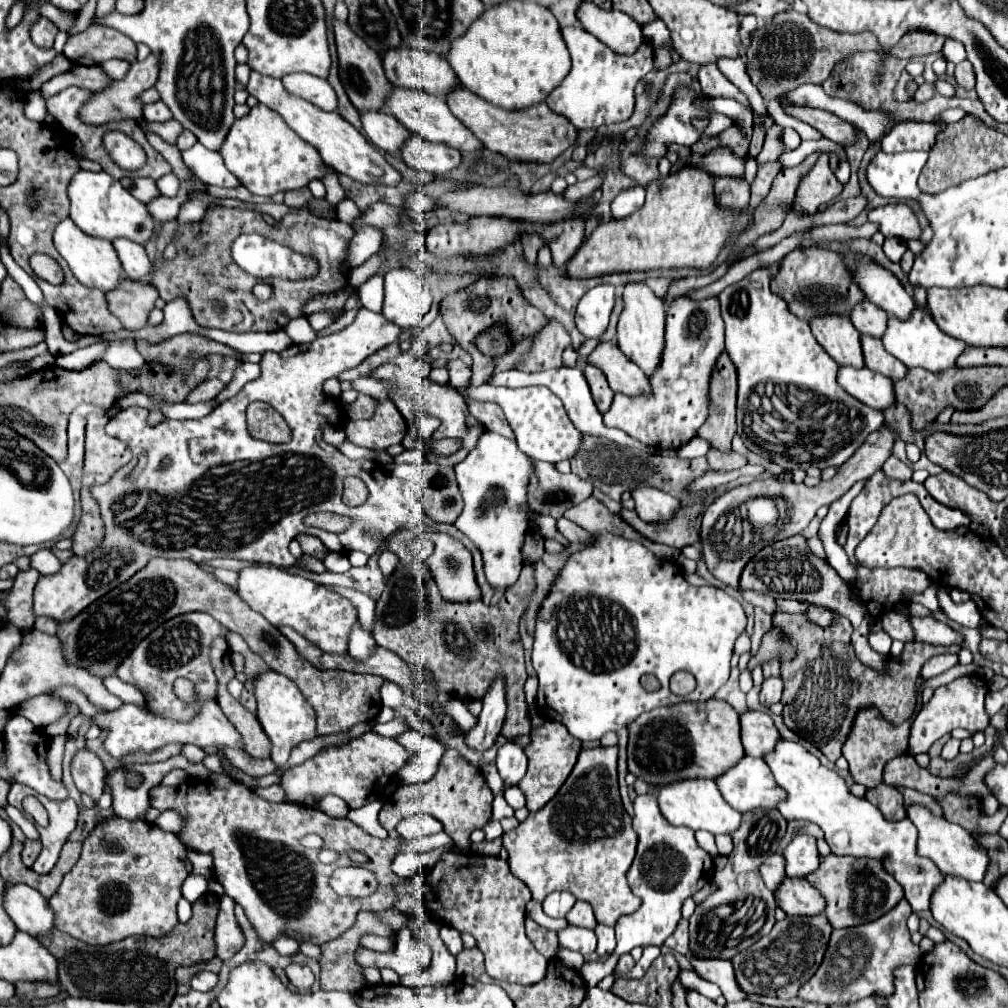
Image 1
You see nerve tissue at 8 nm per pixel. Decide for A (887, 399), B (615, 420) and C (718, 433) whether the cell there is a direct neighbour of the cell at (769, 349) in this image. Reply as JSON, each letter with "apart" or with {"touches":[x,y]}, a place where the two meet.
{"A":{"touches":[852,395]},"B":{"touches":[723,322]},"C":{"touches":[737,388]}}

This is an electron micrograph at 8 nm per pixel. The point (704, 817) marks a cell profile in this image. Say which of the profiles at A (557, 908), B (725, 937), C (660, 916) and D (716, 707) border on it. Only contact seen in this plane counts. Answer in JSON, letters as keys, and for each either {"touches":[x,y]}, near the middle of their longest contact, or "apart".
{"A":"apart","B":{"touches":[739,825]},"C":{"touches":[666,818]},"D":{"touches":[684,779]}}

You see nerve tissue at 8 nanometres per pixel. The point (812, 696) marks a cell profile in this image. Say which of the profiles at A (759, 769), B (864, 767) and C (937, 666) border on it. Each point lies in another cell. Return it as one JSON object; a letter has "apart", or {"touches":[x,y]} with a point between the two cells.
{"A":"apart","B":{"touches":[878,713]},"C":{"touches":[927,661]}}

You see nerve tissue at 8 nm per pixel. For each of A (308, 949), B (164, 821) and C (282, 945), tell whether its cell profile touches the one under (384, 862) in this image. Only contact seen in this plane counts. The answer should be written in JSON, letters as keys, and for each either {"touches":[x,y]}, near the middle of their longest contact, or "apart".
{"A":{"touches":[310,941]},"B":{"touches":[180,817]},"C":{"touches":[285,933]}}

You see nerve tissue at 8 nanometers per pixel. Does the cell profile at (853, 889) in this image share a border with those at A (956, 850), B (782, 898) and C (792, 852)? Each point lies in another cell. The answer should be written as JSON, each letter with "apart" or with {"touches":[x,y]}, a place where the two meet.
{"A":"apart","B":{"touches":[818,891]},"C":{"touches":[815,869]}}

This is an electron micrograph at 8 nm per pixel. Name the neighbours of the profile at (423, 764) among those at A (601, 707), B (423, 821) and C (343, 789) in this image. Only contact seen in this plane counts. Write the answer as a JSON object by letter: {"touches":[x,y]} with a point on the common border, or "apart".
{"A":"apart","B":"apart","C":{"touches":[405,761]}}

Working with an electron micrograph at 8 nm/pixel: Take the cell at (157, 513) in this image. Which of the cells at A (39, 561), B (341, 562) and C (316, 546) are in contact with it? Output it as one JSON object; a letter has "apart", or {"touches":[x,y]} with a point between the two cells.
{"A":{"touches":[54,572]},"B":{"touches":[337,552]},"C":{"touches":[321,541]}}

